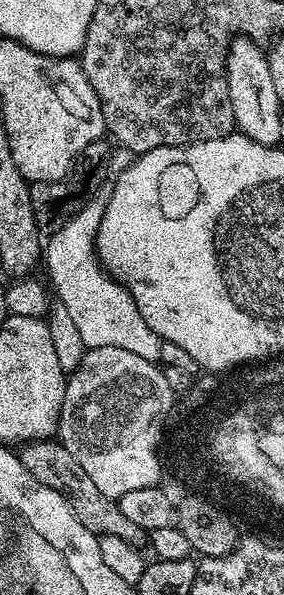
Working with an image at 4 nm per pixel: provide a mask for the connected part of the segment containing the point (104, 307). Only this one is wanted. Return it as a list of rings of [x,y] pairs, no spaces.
[[[86,201],[63,225],[63,229],[52,232],[43,247],[43,267],[49,270],[49,279],[57,290],[56,298],[67,309],[71,321],[79,329],[86,348],[114,347],[128,349],[147,361],[157,363],[163,340],[143,321],[129,290],[118,283],[97,257],[95,240],[101,218],[105,212],[104,202]]]

